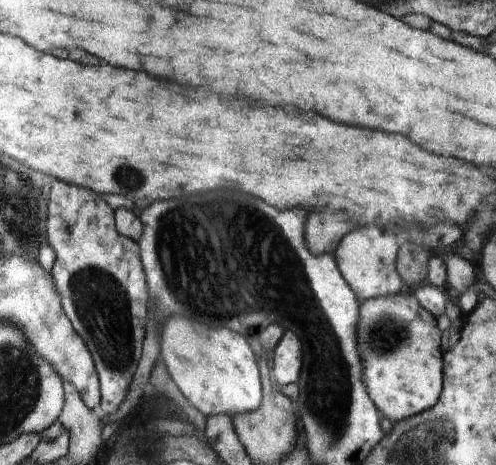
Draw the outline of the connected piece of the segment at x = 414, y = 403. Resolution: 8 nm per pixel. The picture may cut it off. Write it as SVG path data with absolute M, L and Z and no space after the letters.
M407 292L399 297L375 297L361 303L363 311L359 313L359 355L363 355L363 379L367 379L367 391L371 391L371 399L375 399L375 408L379 407L378 411L383 411L382 417L395 422L433 407L441 395L441 383L445 375L445 357L441 355L441 335L435 316L419 305L417 297Z

